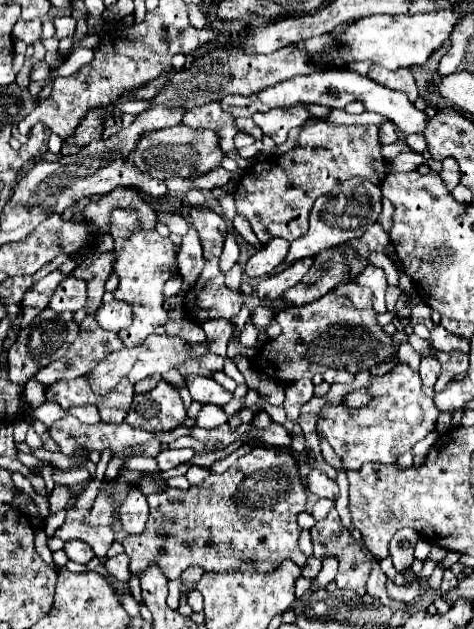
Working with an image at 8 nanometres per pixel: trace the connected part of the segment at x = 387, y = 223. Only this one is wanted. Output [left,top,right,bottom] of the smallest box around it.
[377,197,395,235]

